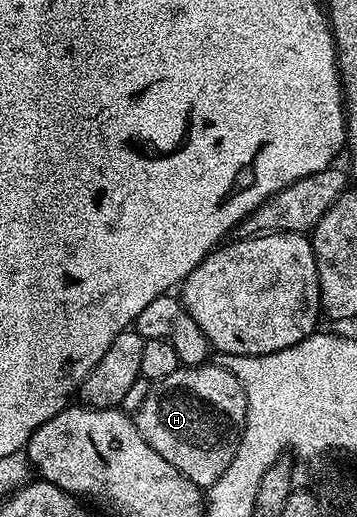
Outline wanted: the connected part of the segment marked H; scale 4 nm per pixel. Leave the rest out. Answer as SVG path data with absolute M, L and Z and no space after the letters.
M203 364L179 368L172 372L172 376L164 376L164 380L153 383L149 389L138 406L138 414L133 415L140 436L144 436L153 450L160 452L160 456L164 456L168 464L176 467L198 487L209 488L216 484L216 480L224 476L224 468L232 464L232 456L236 456L236 448L246 426L246 393L240 380L236 380L236 376L232 376L232 372L228 372L223 366Z

